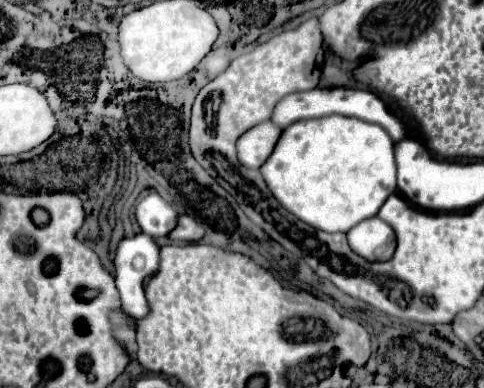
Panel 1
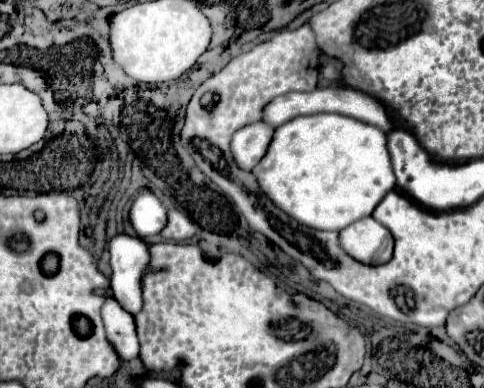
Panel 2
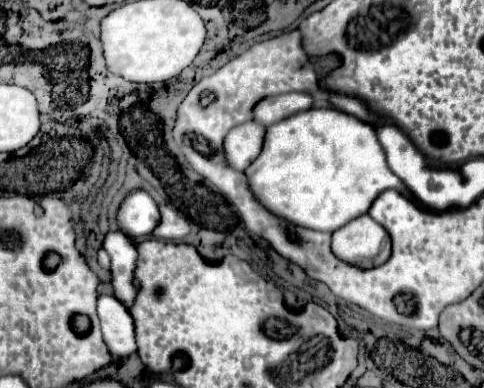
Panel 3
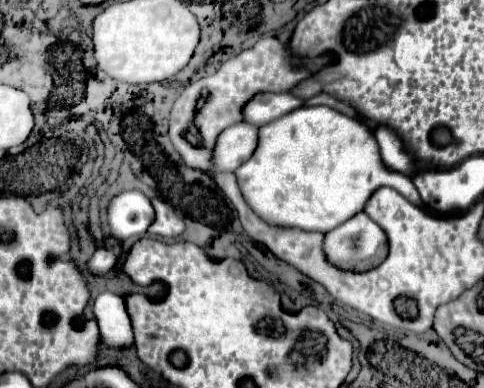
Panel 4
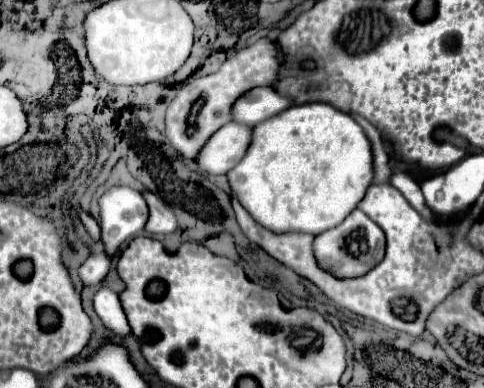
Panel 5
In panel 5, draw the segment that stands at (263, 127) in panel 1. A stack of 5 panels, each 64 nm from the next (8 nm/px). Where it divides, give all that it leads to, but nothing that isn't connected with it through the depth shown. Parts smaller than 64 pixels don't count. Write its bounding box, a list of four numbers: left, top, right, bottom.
[196,122,252,174]

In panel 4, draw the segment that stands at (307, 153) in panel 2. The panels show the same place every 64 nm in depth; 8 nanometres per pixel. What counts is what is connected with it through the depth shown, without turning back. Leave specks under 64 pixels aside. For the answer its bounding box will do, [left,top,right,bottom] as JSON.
[234,106,424,234]

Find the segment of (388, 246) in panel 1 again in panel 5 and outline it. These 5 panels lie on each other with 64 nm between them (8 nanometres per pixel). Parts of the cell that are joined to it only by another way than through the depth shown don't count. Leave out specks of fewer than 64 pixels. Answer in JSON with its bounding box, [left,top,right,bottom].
[314,210,386,278]

